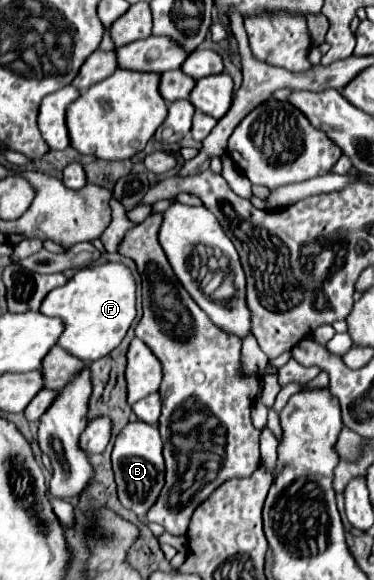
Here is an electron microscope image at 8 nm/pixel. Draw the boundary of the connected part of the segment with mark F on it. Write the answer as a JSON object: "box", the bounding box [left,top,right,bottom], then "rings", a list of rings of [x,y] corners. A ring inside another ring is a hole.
{"box":[39,264,135,362],"rings":[[[93,264],[81,268],[65,286],[51,290],[39,310],[45,316],[63,320],[65,330],[57,346],[83,362],[93,362],[109,354],[125,338],[135,318],[135,280],[123,264]]]}

